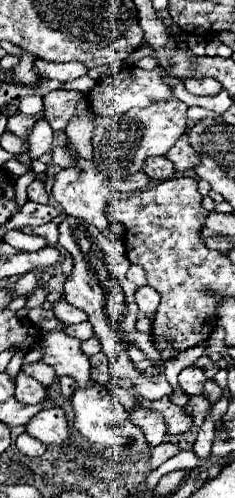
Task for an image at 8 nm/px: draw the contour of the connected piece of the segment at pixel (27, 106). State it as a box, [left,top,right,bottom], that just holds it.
[19,95,44,116]

